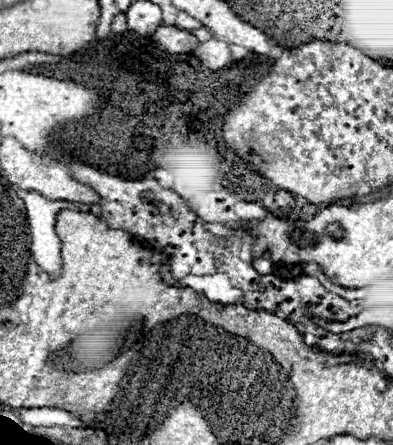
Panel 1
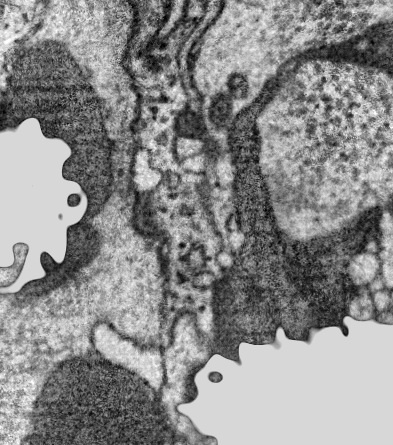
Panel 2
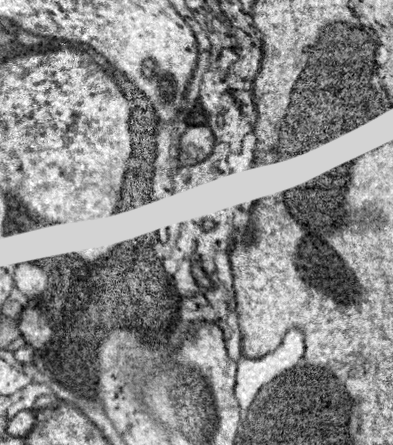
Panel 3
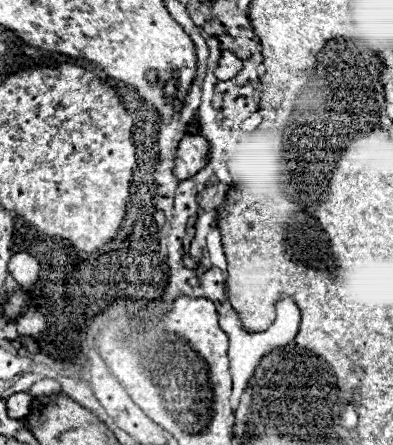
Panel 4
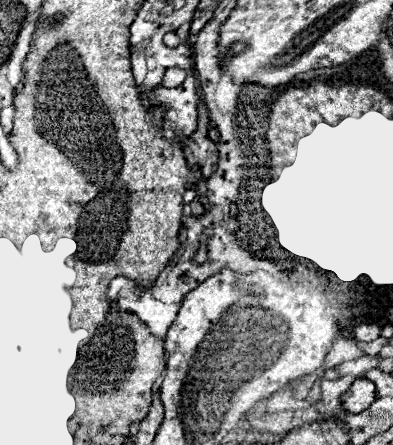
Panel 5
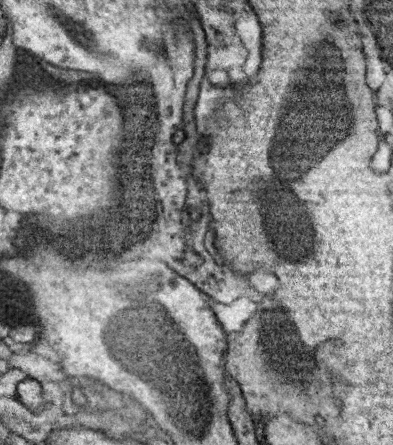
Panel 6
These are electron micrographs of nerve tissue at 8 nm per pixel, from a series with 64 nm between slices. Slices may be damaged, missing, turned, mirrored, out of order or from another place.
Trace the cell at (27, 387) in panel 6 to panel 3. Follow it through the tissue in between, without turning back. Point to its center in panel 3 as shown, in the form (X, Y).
(22, 423)

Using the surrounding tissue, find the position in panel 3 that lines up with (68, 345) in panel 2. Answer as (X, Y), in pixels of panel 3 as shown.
(328, 357)

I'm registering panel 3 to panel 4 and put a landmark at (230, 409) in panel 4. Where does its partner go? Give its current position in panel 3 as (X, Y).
(237, 429)

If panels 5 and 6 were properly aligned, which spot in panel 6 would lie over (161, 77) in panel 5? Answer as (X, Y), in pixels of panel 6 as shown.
(231, 77)

